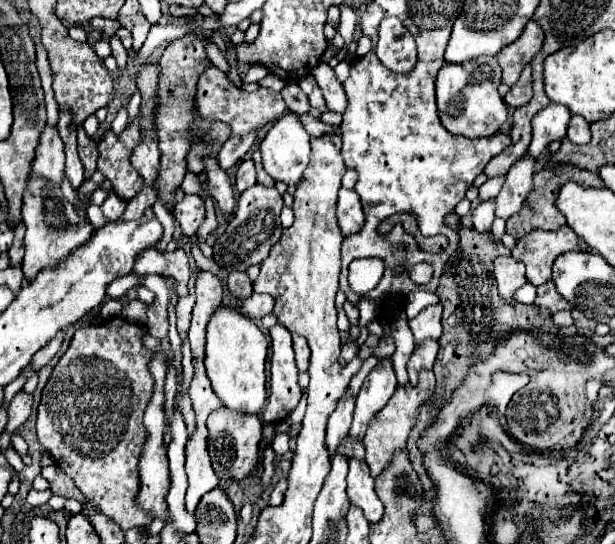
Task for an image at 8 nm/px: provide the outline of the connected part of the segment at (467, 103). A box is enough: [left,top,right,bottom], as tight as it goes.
[436,57,508,139]

